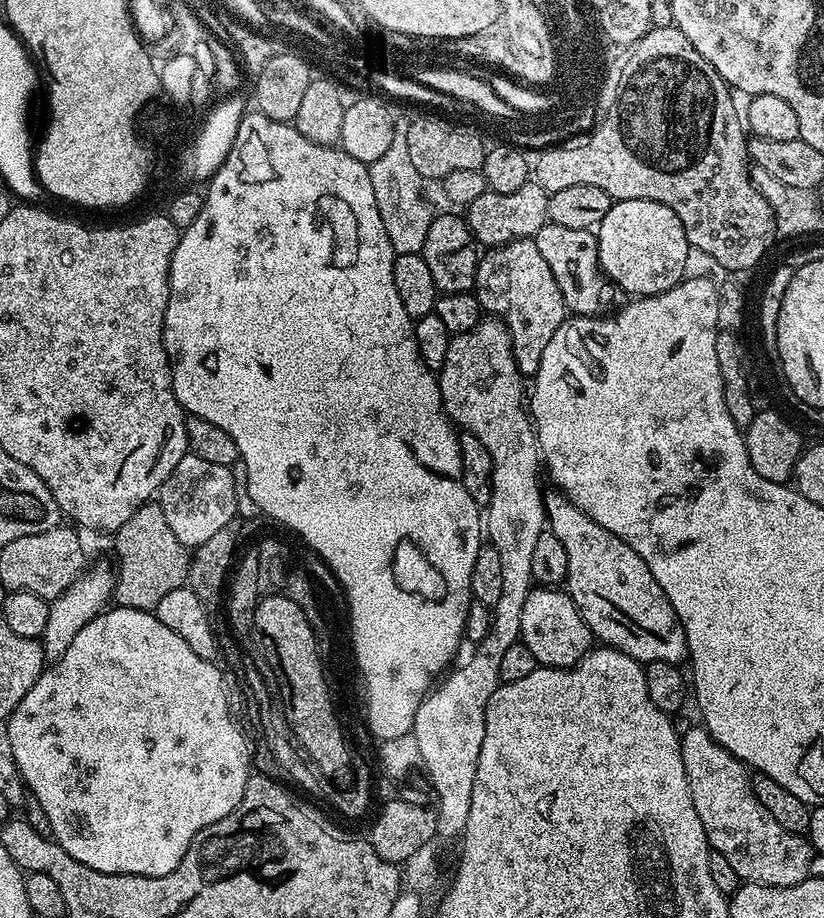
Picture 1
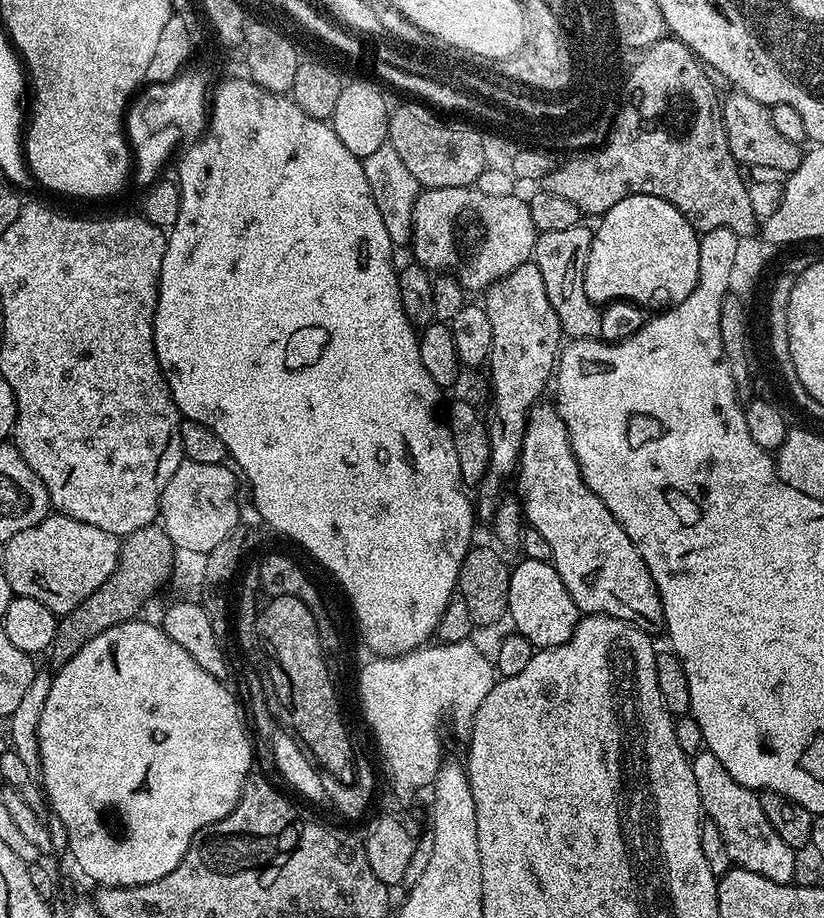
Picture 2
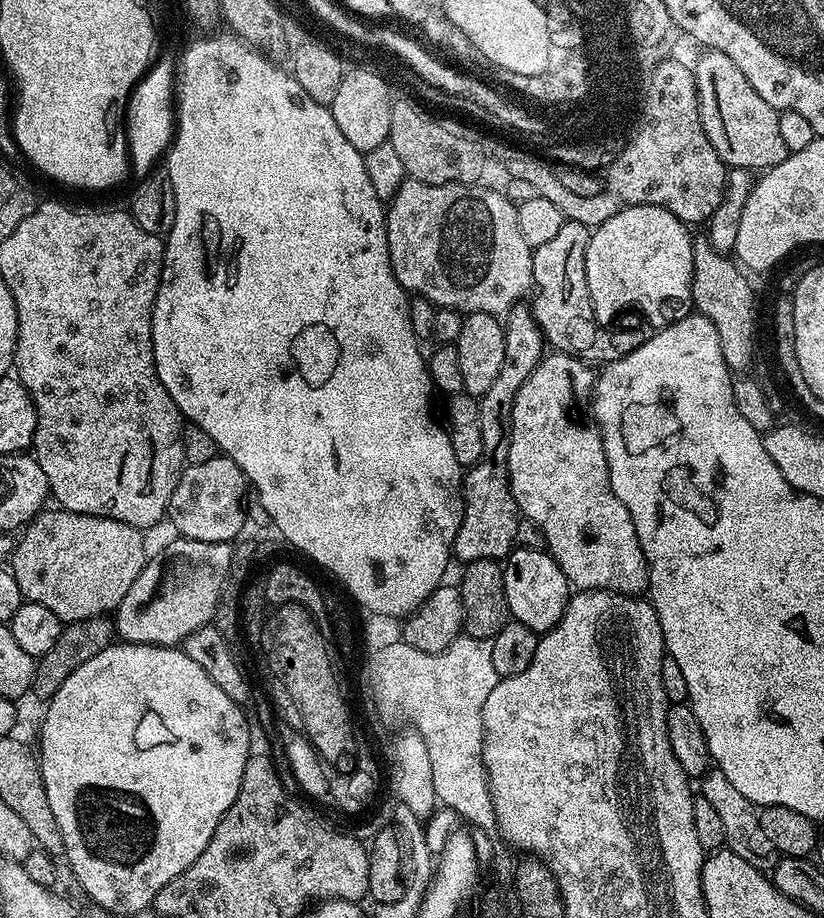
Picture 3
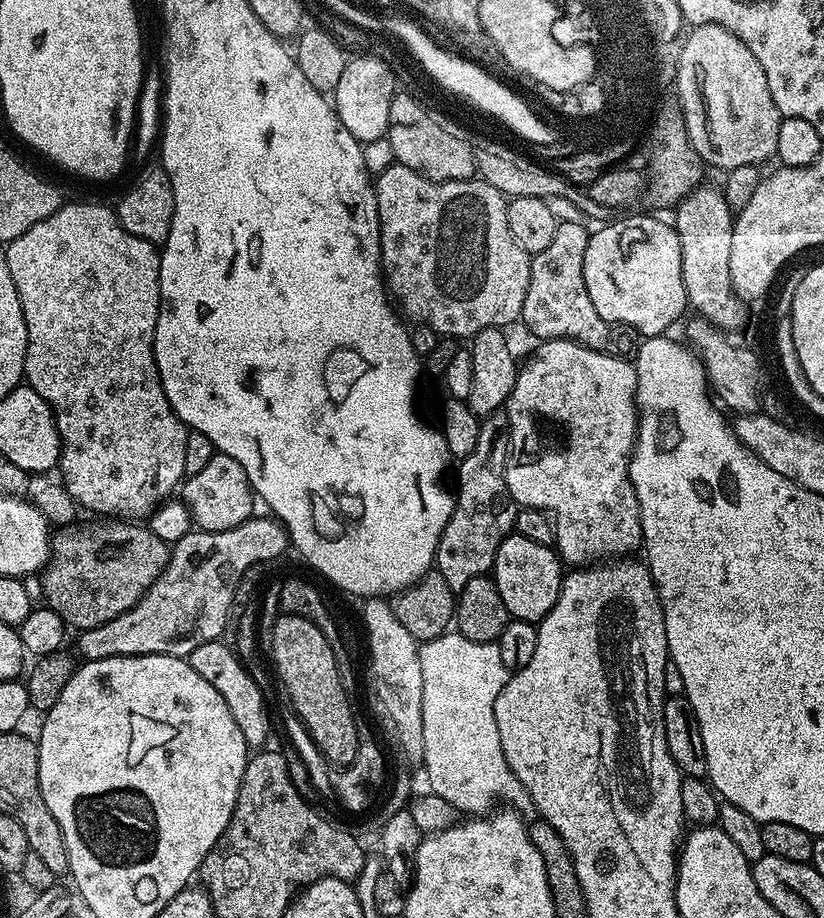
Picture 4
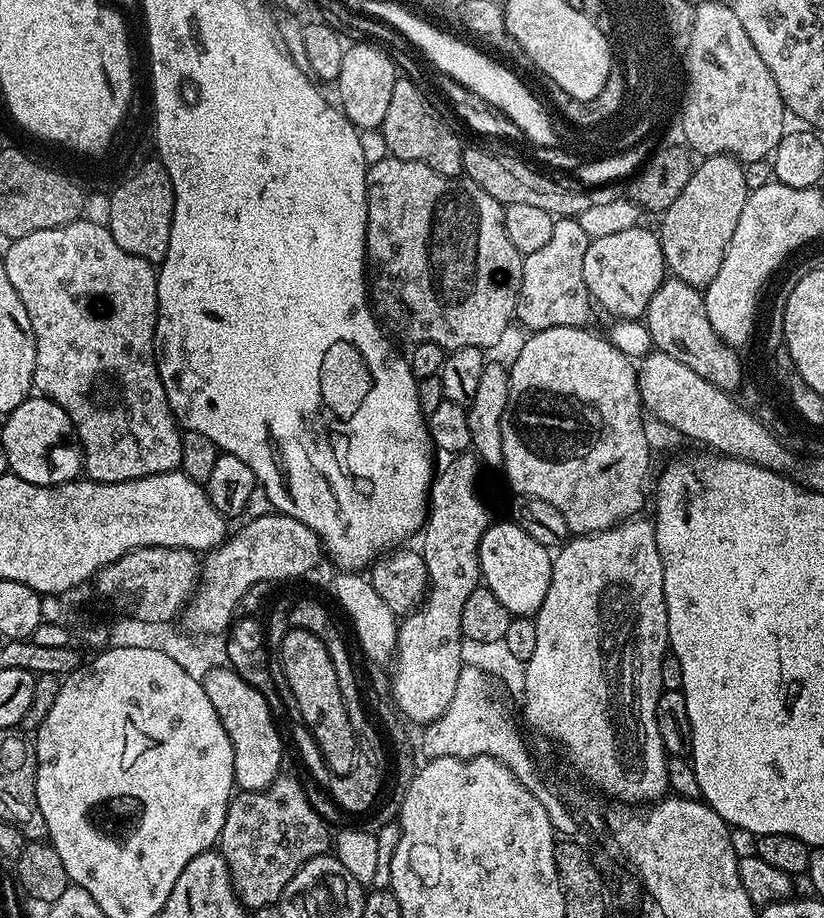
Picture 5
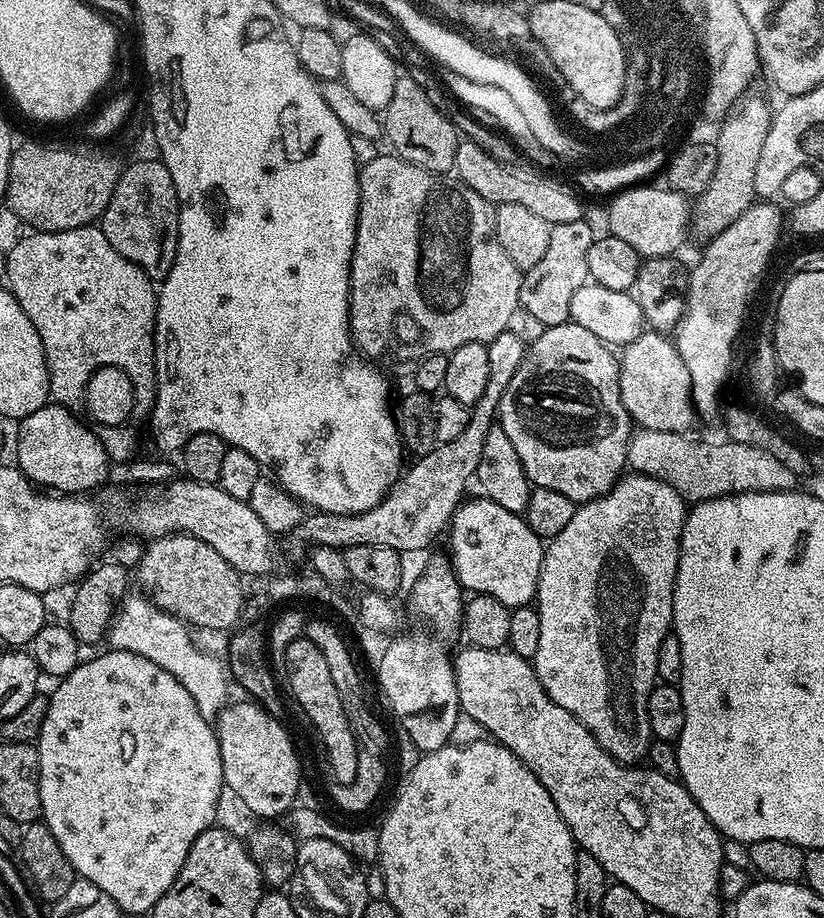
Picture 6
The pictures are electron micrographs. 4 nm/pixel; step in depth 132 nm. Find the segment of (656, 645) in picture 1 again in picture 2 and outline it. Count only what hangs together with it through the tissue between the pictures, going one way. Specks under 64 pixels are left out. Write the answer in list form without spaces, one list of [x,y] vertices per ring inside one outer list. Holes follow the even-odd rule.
[[[537,403],[528,413],[528,426],[524,429],[524,441],[520,451],[518,477],[520,476],[520,492],[524,495],[522,511],[525,521],[531,528],[538,530],[542,538],[546,538],[552,555],[550,562],[558,570],[566,590],[570,590],[570,598],[574,598],[581,613],[618,618],[649,634],[663,633],[662,598],[642,554],[638,554],[634,542],[630,542],[618,518],[614,518],[614,514],[606,510],[602,498],[598,498],[598,494],[594,494],[594,490],[586,486],[578,462],[574,458],[570,434],[559,412],[551,403],[544,403]]]

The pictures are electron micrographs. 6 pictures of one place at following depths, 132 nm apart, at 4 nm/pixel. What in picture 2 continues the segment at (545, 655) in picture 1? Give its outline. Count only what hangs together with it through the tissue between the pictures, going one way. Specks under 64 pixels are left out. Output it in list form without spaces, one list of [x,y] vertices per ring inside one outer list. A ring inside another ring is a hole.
[[[521,559],[521,564],[513,567],[510,571],[510,594],[508,595],[508,615],[507,619],[512,620],[511,627],[525,636],[532,643],[533,649],[557,648],[565,644],[572,637],[576,624],[582,615],[576,607],[574,598],[570,598],[570,590],[562,582],[558,570],[546,560]]]

